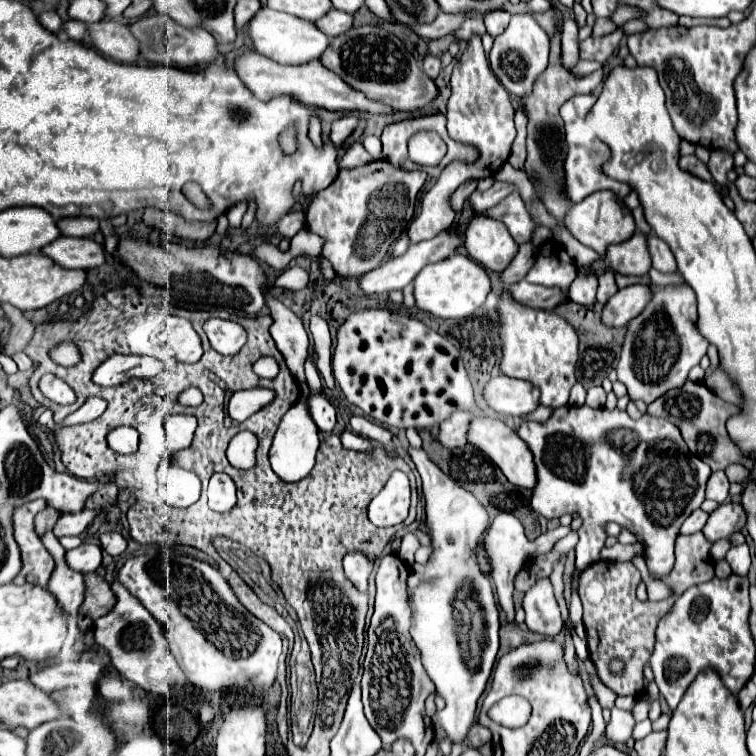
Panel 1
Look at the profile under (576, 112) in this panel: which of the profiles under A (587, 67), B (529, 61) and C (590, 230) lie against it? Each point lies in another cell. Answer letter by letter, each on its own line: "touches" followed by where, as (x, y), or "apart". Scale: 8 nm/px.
A: apart
B: apart
C: touches (599, 191)

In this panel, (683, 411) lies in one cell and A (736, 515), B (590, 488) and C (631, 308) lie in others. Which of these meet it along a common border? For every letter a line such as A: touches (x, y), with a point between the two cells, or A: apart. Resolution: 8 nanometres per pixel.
A: apart
B: touches (682, 439)
C: apart

